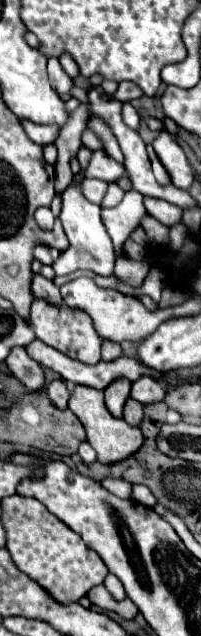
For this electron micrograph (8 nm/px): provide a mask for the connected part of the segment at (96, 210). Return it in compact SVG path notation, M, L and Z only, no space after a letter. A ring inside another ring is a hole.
M81 182L71 184L63 194L61 194L61 222L65 228L65 234L69 238L69 248L65 252L61 252L61 256L53 262L53 270L57 276L75 272L77 268L89 268L101 276L109 276L113 274L113 264L115 264L115 250L113 244L109 240L109 234L105 232L105 226L101 224L101 206L89 202L83 196L81 190Z

